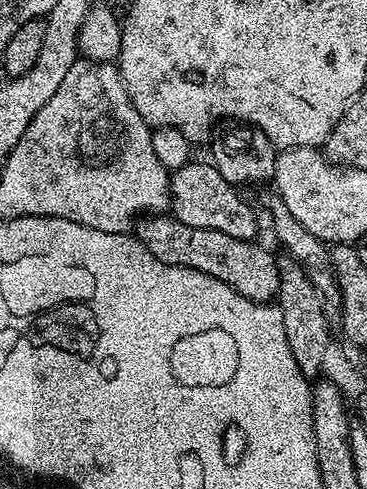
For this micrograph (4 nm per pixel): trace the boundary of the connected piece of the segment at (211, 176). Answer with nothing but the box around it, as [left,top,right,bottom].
[170,162,255,241]

